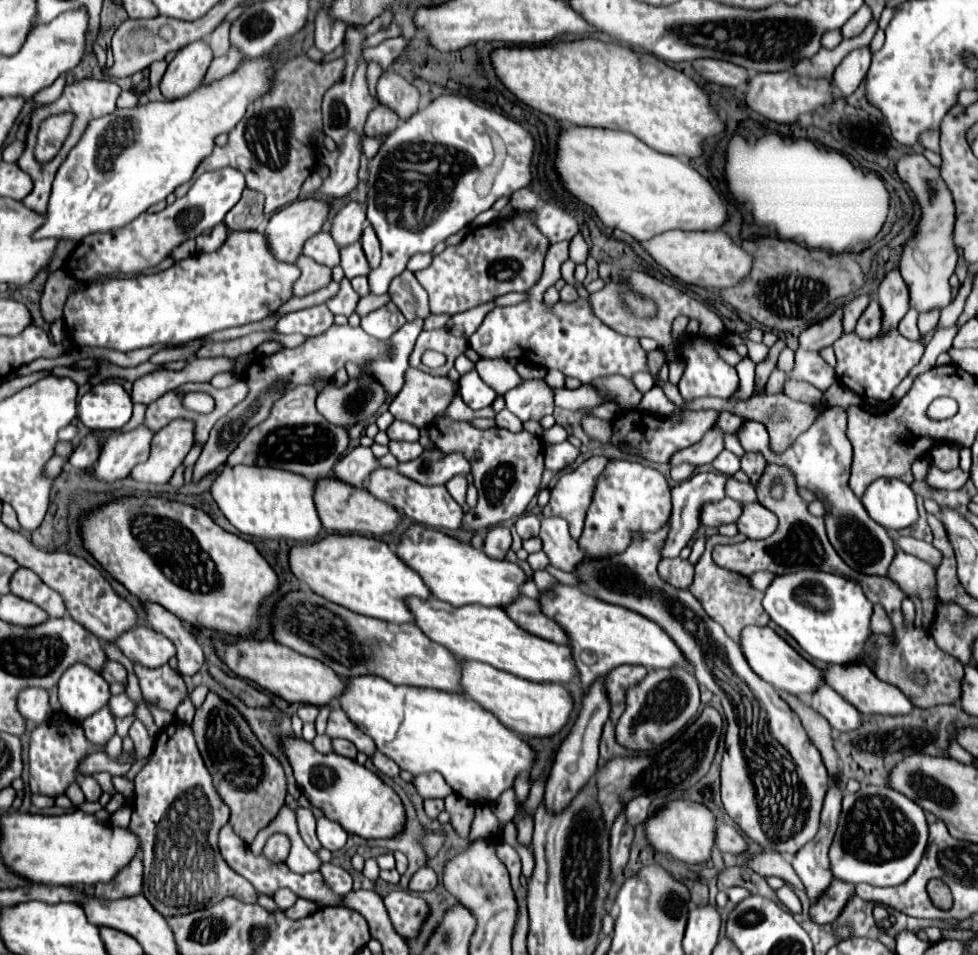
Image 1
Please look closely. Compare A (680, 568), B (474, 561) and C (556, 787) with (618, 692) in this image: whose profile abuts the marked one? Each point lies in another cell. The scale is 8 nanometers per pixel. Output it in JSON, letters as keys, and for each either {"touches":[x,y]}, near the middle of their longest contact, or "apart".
{"A":"apart","B":"apart","C":{"touches":[607,696]}}

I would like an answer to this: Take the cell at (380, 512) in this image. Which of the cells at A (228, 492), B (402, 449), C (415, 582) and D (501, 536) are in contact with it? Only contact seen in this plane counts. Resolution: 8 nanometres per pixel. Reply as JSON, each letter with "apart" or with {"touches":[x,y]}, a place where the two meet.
{"A":{"touches":[316,508]},"B":"apart","C":{"touches":[354,532]},"D":"apart"}

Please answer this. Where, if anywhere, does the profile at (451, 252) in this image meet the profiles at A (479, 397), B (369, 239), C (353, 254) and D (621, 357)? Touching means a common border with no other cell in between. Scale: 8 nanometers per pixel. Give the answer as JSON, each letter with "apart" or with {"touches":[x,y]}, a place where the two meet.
{"A":"apart","B":"apart","C":"apart","D":{"touches":[542,269]}}

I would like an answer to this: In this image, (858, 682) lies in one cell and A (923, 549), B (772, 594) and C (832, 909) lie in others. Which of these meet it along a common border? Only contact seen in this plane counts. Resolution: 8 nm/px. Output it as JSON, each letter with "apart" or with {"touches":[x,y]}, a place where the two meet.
{"A":"apart","B":{"touches":[843,664]},"C":"apart"}

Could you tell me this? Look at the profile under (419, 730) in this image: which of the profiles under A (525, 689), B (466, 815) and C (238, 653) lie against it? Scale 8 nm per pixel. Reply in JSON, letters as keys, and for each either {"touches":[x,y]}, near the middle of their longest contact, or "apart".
{"A":{"touches":[496,716]},"B":{"touches":[464,798]},"C":{"touches":[344,690]}}

